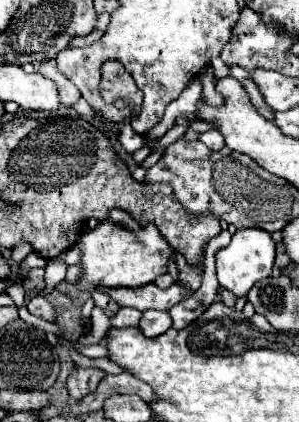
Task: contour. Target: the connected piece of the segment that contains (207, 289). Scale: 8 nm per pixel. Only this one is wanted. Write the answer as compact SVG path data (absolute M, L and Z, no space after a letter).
M221 230L221 234L217 234L215 238L211 238L207 242L207 250L205 250L205 282L201 284L201 288L187 300L181 300L179 304L175 304L175 308L169 310L171 318L173 318L173 328L183 330L187 328L191 322L195 322L213 302L217 296L217 276L215 276L215 250L225 246L231 240L229 230Z

